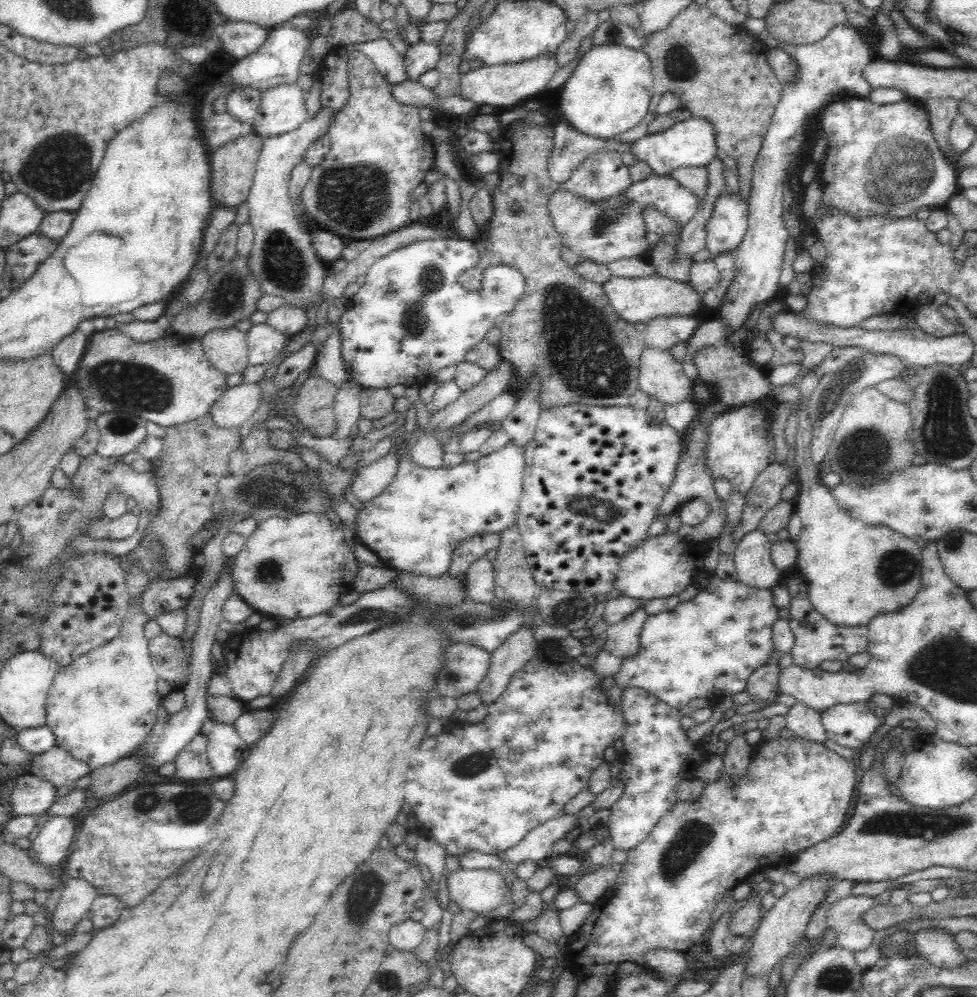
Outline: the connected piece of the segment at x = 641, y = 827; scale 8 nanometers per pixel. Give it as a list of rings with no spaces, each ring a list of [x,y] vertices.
[[[642,688],[624,689],[621,708],[625,723],[624,734],[620,738],[624,744],[624,755],[620,759],[620,772],[610,778],[610,785],[616,781],[624,783],[620,798],[610,810],[610,820],[602,825],[606,838],[612,841],[614,850],[628,852],[670,814],[672,806],[680,801],[678,786],[684,780],[694,780],[701,766],[712,755],[706,742],[690,743],[686,730],[681,727],[679,710],[657,700]]]

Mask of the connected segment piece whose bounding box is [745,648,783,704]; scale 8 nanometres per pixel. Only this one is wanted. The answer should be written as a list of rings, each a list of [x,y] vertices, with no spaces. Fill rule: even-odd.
[[[774,648],[771,659],[764,666],[757,668],[752,676],[748,677],[745,690],[750,695],[756,696],[756,701],[772,704],[772,700],[781,695],[779,690],[779,673],[781,671],[776,663],[781,655],[783,654]]]

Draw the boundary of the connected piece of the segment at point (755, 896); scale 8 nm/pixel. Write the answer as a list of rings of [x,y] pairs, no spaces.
[[[752,891],[751,901],[731,914],[729,932],[732,935],[750,938],[756,932],[764,912],[760,905],[761,898],[761,892]]]

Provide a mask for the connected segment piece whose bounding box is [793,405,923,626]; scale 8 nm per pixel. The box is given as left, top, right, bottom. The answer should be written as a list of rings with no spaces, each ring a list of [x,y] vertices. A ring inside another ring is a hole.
[[[806,405],[801,406],[798,414],[798,427],[795,435],[795,464],[798,467],[796,481],[799,495],[794,504],[802,527],[794,540],[798,549],[795,571],[808,583],[808,598],[811,605],[830,622],[842,626],[864,626],[880,612],[896,612],[914,600],[921,586],[922,548],[915,539],[908,538],[886,526],[868,524],[848,514],[831,495],[830,488],[818,483],[818,467],[810,456],[812,423],[806,415]]]

